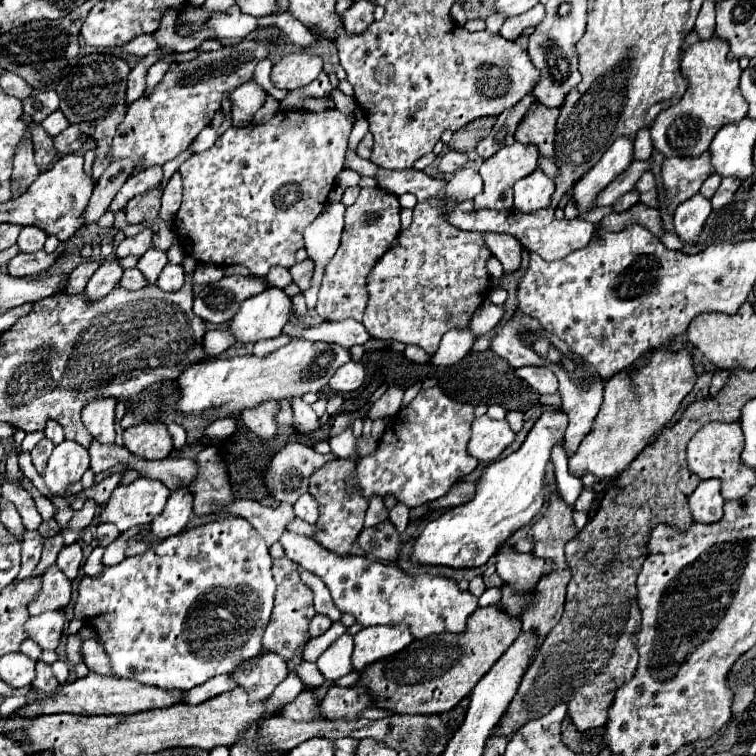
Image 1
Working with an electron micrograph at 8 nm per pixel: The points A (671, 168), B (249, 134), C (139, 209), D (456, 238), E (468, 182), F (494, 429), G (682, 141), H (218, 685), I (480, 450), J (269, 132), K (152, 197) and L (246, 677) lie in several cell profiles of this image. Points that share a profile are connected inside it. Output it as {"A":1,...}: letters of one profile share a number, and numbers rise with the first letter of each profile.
{"A":1,"B":2,"C":3,"D":4,"E":4,"F":5,"G":6,"H":7,"I":5,"J":2,"K":3,"L":8}

